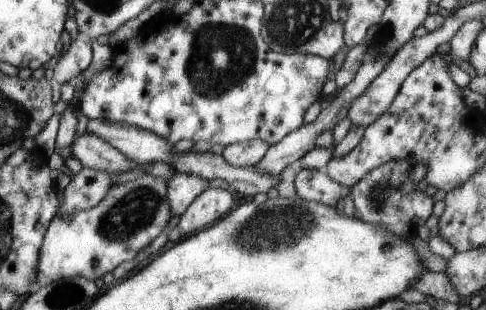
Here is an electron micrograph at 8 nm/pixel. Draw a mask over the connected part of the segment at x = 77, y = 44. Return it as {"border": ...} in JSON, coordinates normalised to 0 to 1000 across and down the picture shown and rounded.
{"border":[[[163,119],[144,132],[109,216],[109,255],[123,271],[150,265],[187,203],[187,184],[187,148],[179,126]]]}

